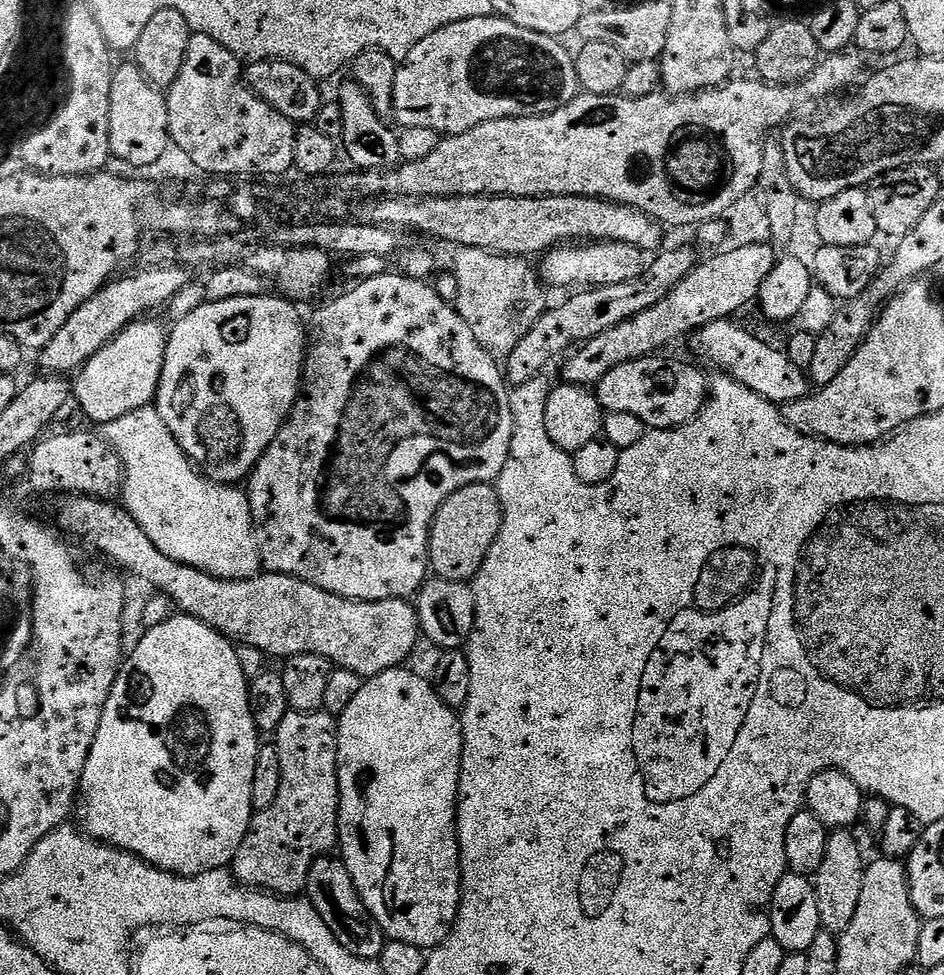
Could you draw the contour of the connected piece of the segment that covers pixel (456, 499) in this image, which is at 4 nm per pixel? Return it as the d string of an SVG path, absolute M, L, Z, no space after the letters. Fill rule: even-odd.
M491 483L467 484L444 500L428 534L428 559L441 580L468 582L485 567L490 546L500 533L500 499Z

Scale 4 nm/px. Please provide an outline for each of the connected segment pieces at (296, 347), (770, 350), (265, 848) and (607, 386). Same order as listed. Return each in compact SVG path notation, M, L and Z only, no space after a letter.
M261 294L259 296L243 296L242 298L226 298L225 300L208 300L197 306L193 312L188 312L172 328L172 336L167 337L164 346L164 365L160 371L158 387L156 389L155 407L160 409L162 422L174 434L178 446L188 459L204 473L208 479L215 484L239 485L247 481L252 475L252 470L256 463L263 458L264 451L272 445L276 435L280 433L280 427L287 420L289 412L296 404L296 397L302 391L302 373L304 371L304 358L306 355L306 324L300 321L300 316L296 313L297 305L291 300L284 299L279 294Z
M729 318L710 322L695 333L696 348L723 375L750 386L754 394L762 394L771 404L783 406L803 400L810 392L810 376L788 357L787 351L775 348L772 344L763 344L758 337L747 332L736 320Z
M291 710L285 711L280 719L280 724L277 725L274 731L276 737L276 752L280 755L280 789L276 792L276 797L272 800L272 805L265 812L257 811L252 817L252 824L249 826L248 833L245 838L247 844L244 844L244 849L240 852L239 858L234 861L234 873L239 883L257 890L263 890L269 894L277 896L286 896L296 898L307 889L308 875L312 869L312 863L319 860L321 856L331 853L338 844L338 817L340 814L340 783L336 777L336 726L338 723L337 717L327 716L327 711L321 710L318 712L294 712Z
M656 354L645 356L611 369L598 385L601 409L605 413L632 414L652 430L671 430L695 420L710 395L709 381L692 364L659 358Z

